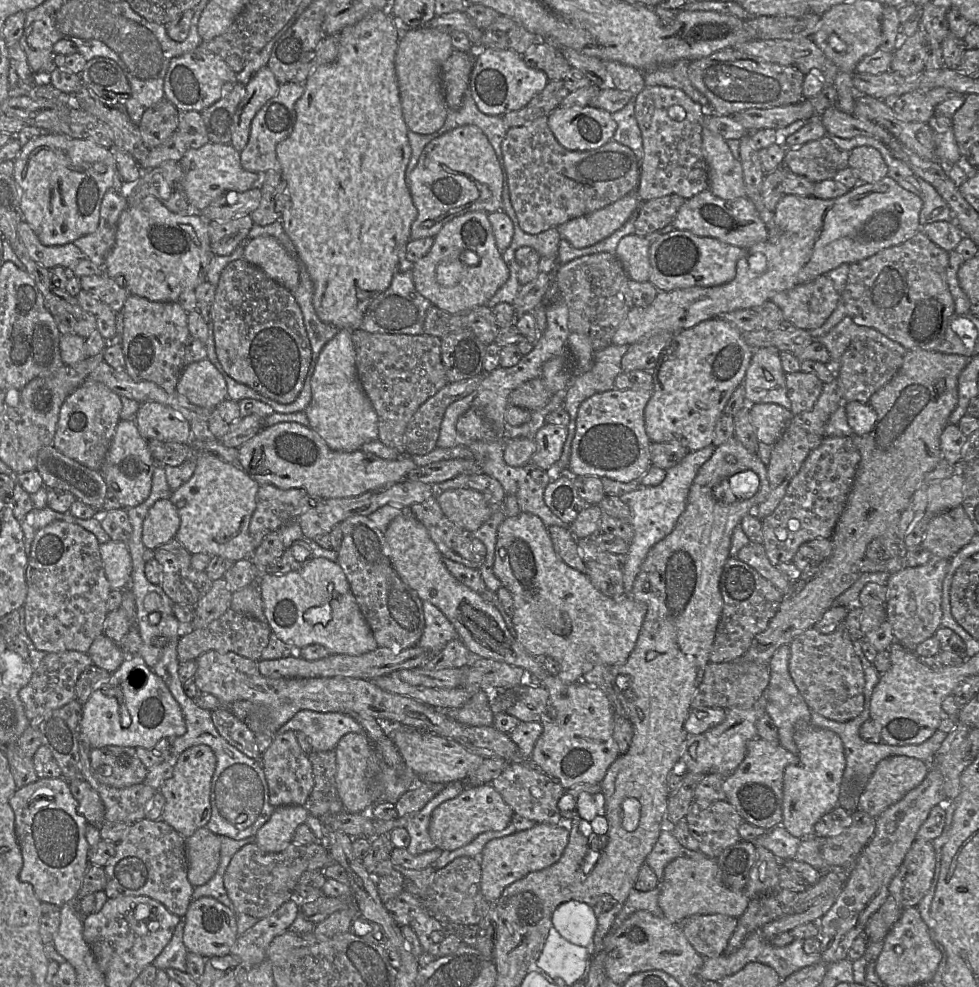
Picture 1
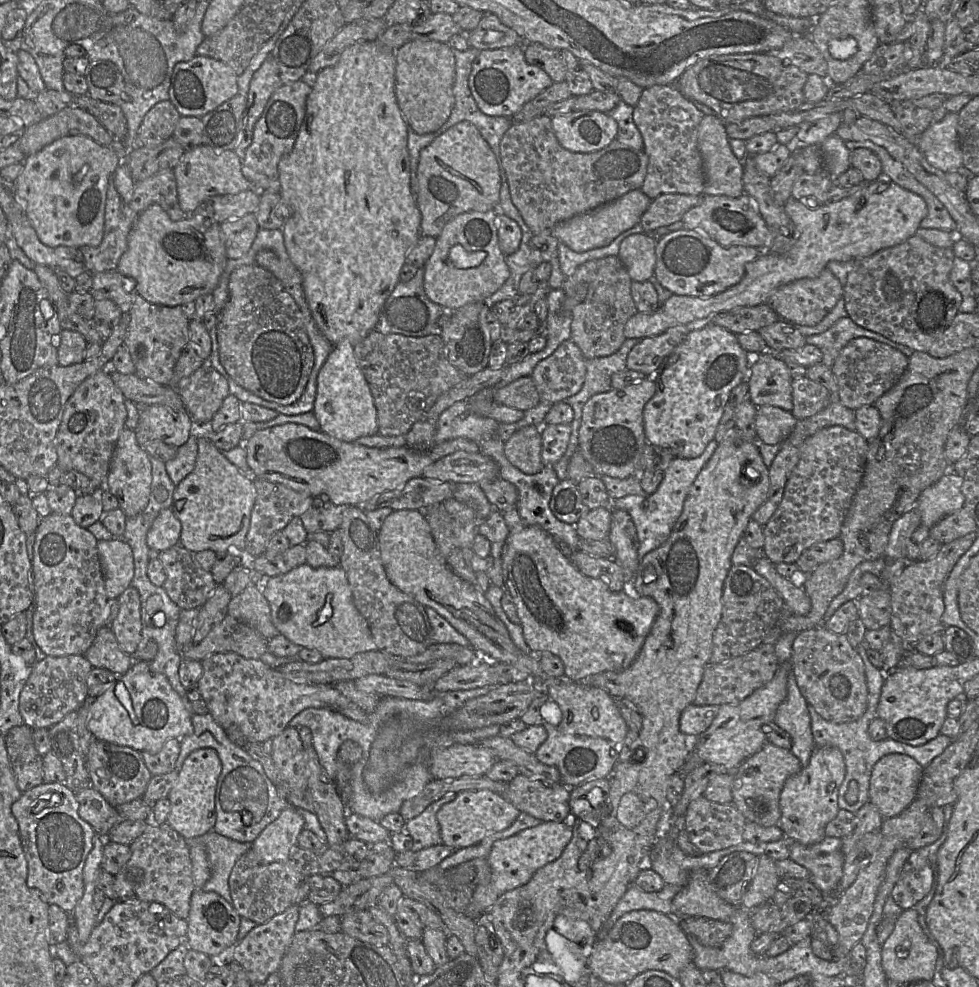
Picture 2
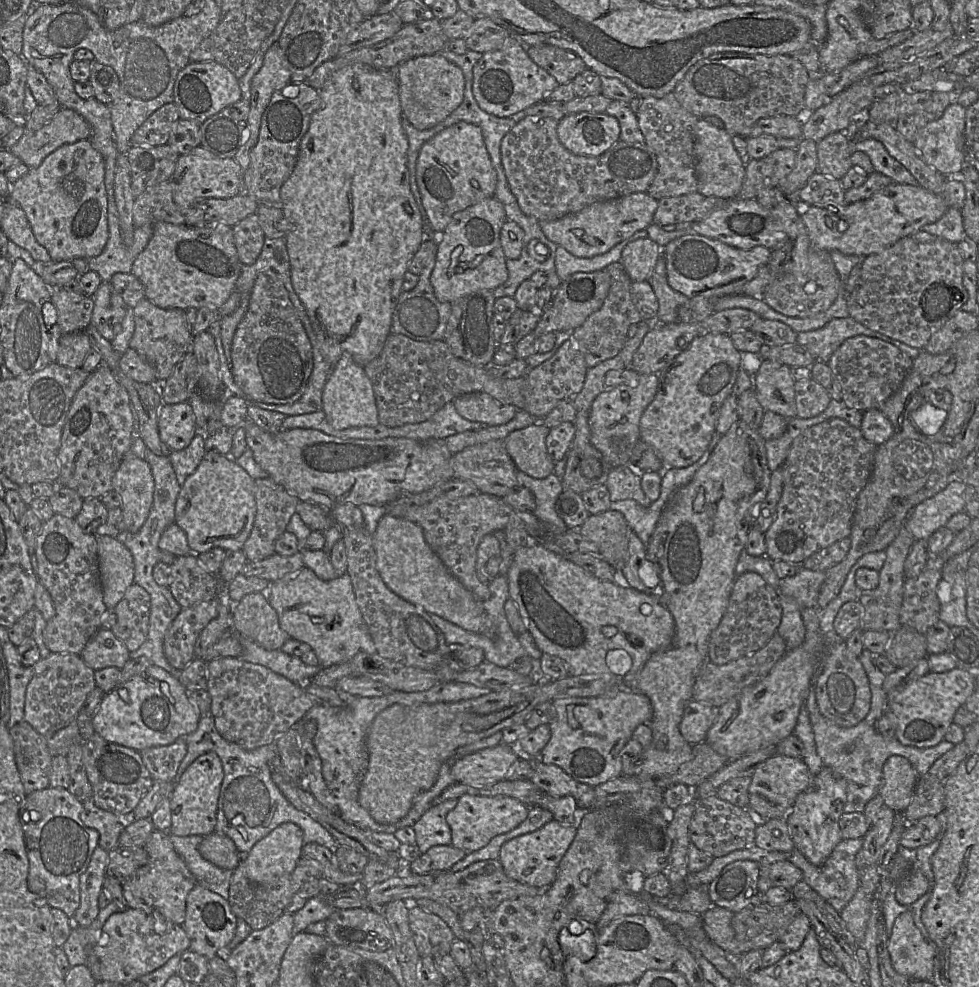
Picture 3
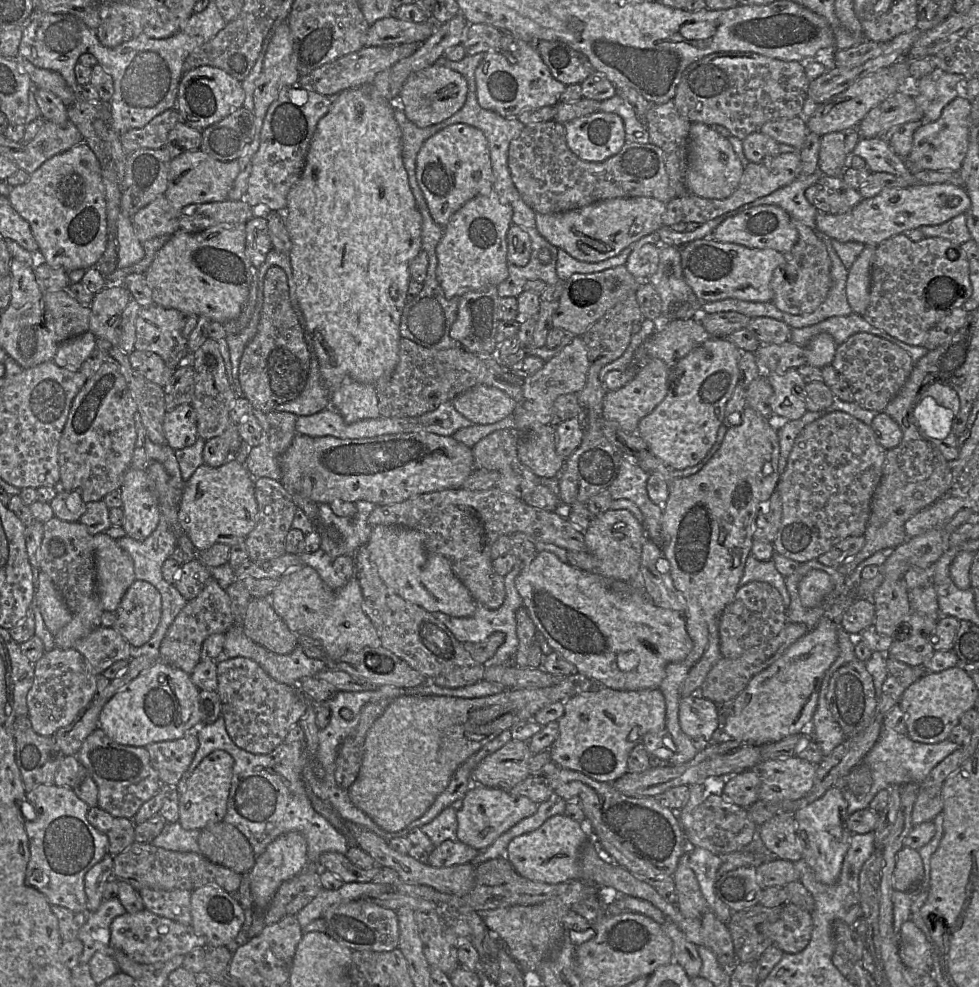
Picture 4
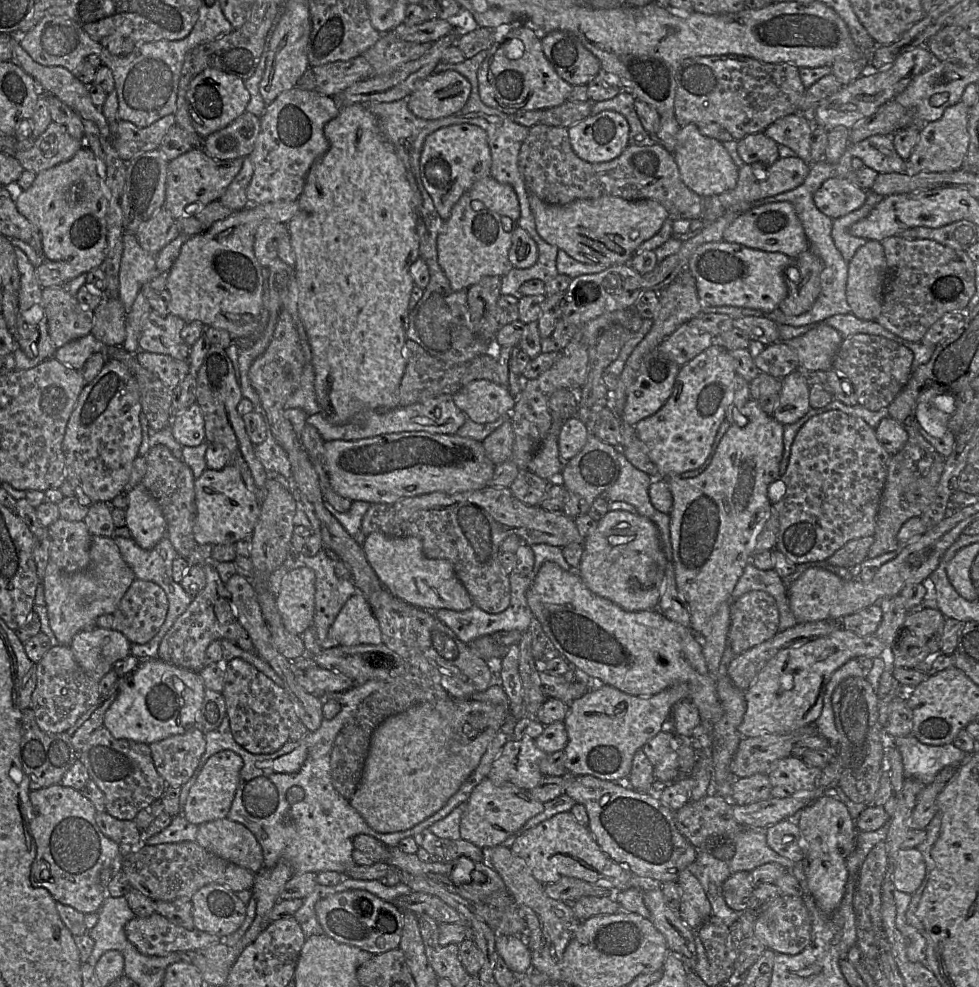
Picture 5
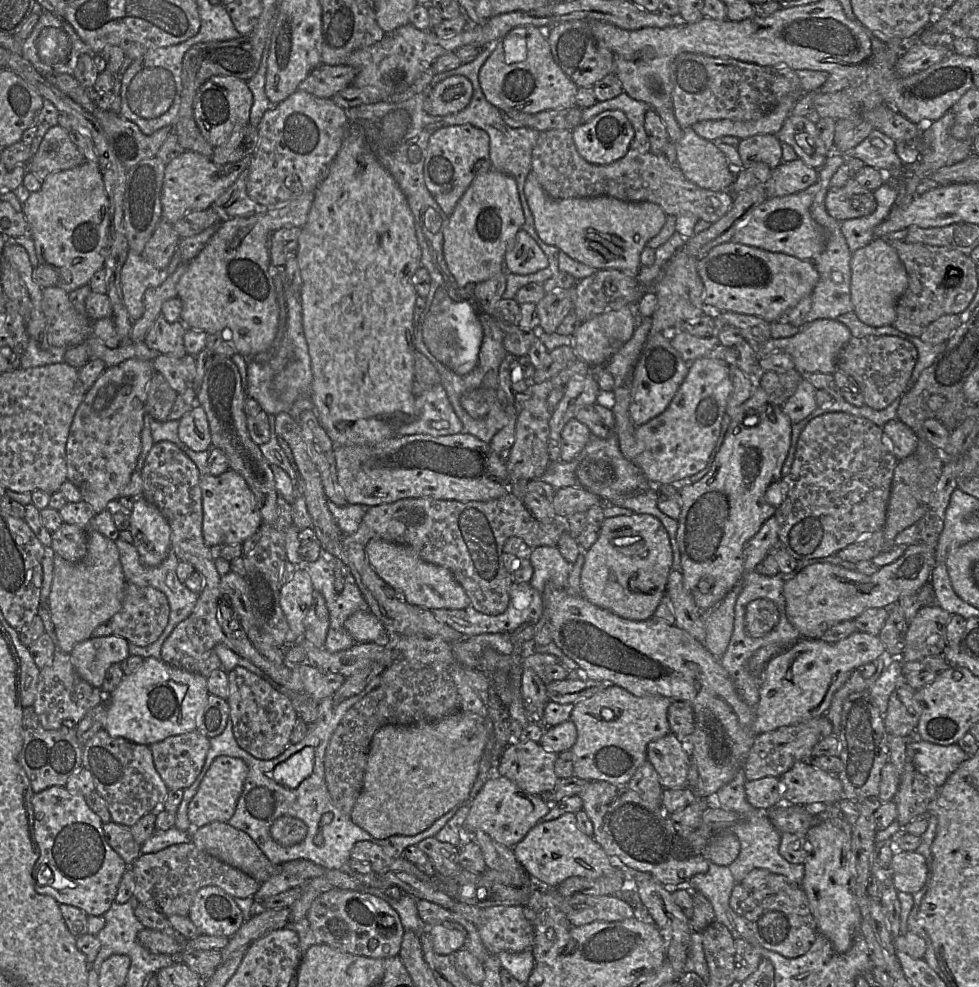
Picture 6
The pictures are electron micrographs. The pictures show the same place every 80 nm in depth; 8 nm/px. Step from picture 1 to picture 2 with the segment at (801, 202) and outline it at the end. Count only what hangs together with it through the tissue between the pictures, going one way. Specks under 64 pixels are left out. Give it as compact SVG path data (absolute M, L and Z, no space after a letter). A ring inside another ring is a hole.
M885 176L838 201L824 204L806 202L791 197L783 205L799 232L798 240L788 252L774 254L761 251L755 260L746 264L741 281L721 293L706 298L673 294L652 313L637 312L626 322L624 336L628 339L656 336L671 327L710 318L736 307L766 303L779 287L802 278L815 278L831 261L858 260L903 243L916 234L928 212L921 196Z

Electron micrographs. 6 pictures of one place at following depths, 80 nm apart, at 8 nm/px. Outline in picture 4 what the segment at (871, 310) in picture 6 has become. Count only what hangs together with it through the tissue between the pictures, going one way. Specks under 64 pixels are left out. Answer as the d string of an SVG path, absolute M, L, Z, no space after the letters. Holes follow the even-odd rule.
M865 245L848 270L846 296L853 313L863 316L870 302L871 269L876 246Z

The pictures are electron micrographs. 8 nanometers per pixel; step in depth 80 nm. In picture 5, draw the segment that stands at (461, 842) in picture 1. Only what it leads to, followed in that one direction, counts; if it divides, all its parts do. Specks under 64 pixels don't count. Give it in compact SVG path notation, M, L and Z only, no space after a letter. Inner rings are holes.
M485 778L472 790L467 808L460 821L460 836L487 851L495 846L508 845L520 832L523 825L532 817L541 813L544 803L536 800L530 791L516 786L498 786Z

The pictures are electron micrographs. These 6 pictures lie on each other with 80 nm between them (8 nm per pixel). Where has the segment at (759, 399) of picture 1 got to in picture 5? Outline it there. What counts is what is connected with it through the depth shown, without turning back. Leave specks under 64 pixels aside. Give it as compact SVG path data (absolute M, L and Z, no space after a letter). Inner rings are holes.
M800 369L782 378L781 385L779 402L772 416L782 425L788 425L797 422L810 410L810 387Z

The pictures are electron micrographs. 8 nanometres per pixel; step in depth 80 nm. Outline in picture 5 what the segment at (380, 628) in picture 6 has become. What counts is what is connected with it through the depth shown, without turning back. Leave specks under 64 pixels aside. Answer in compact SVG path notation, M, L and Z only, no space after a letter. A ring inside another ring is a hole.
M360 590L344 604L331 625L328 636L338 646L383 644L379 622Z

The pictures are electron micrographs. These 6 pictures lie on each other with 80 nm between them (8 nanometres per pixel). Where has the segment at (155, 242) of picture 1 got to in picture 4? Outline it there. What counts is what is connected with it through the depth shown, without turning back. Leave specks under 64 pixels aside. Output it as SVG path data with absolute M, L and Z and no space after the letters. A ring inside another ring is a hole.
M221 223L196 233L178 230L157 252L144 276L152 292L154 304L163 308L175 309L185 316L206 316L212 322L225 324L236 319L248 299L256 269L245 252L245 223Z

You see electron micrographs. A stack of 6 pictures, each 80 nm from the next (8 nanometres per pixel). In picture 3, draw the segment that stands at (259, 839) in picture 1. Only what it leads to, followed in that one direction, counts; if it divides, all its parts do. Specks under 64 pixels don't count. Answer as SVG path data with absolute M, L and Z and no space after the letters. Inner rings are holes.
M292 822L280 824L244 855L246 875L257 883L271 883L292 873L303 855L303 831Z

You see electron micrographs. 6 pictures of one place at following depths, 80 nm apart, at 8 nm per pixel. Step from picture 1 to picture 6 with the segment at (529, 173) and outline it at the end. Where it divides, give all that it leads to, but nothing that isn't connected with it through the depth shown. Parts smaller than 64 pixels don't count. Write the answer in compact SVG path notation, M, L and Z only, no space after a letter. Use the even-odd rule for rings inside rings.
M570 130L540 132L532 151L531 172L536 175L544 191L554 199L610 196L625 202L652 202L659 205L667 216L692 215L710 224L723 218L731 209L734 201L734 195L729 191L706 190L688 181L679 166L672 165L665 155L655 155L652 152L640 153L630 148L624 157L613 163L591 164L578 153Z

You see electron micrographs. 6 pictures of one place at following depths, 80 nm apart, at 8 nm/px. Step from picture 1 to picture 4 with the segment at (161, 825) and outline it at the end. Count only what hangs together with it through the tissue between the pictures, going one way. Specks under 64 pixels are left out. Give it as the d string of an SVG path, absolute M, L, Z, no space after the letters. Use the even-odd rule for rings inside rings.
M144 888L139 894L146 910L184 925L191 924L190 891Z

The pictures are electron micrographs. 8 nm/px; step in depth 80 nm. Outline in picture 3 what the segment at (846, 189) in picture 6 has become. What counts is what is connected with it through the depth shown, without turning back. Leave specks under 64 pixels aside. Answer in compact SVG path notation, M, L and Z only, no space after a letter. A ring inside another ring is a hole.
M816 171L798 191L798 206L804 204L825 208L841 207L848 204L844 193L840 180L829 178Z

